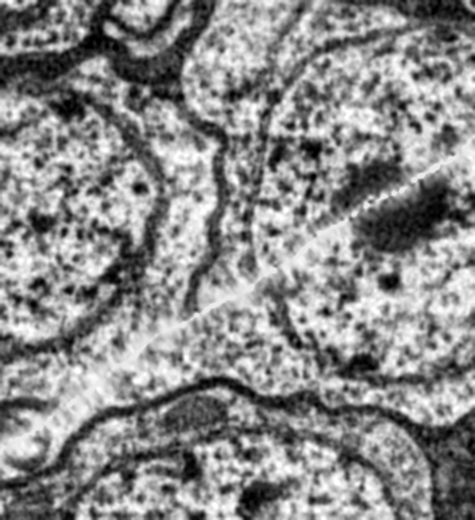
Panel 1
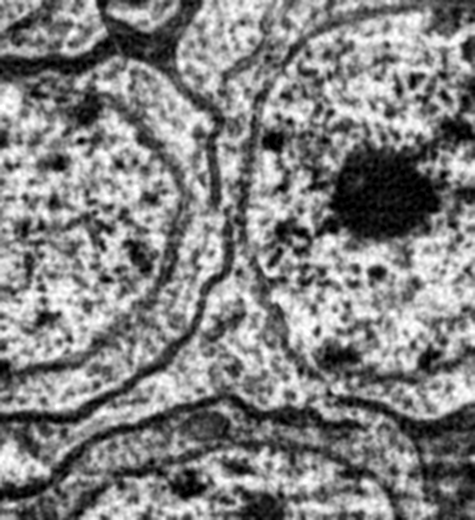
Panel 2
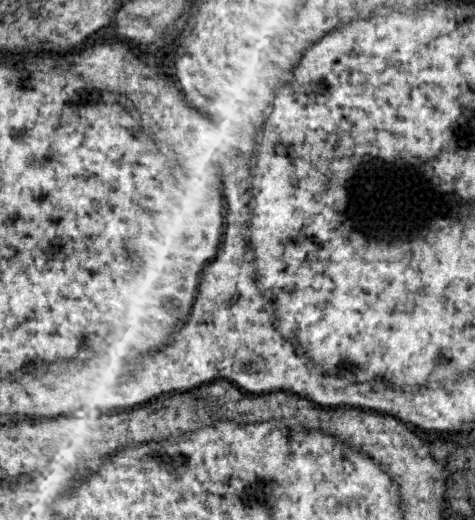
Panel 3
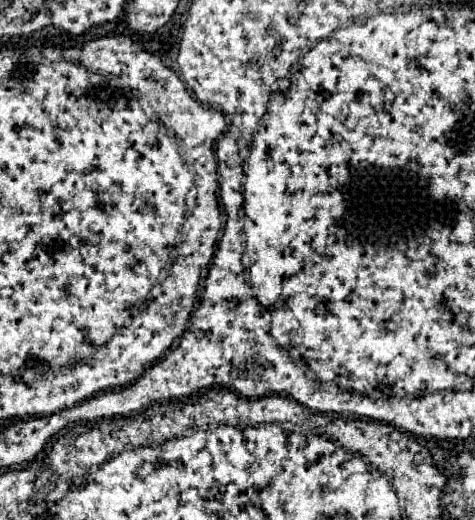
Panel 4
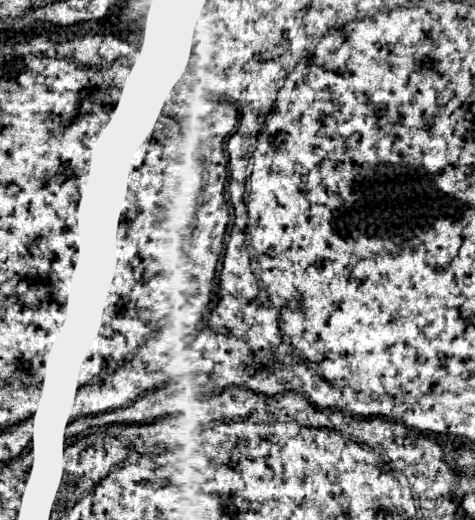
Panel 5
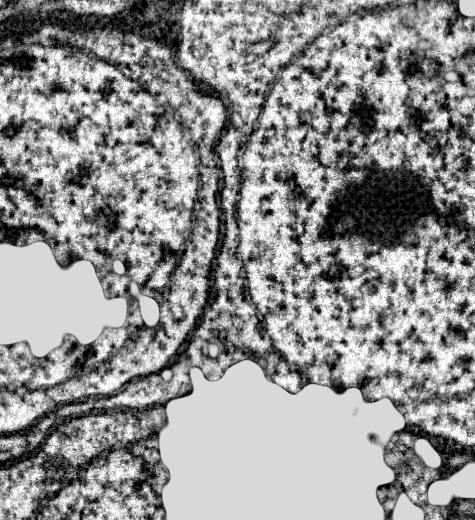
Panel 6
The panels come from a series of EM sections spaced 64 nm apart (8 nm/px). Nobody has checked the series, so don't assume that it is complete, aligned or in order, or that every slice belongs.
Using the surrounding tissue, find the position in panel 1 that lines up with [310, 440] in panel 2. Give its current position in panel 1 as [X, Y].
[307, 424]

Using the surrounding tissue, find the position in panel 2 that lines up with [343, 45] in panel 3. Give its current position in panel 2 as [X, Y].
[332, 39]

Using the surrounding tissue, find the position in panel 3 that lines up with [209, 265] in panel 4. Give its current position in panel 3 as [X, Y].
[212, 259]

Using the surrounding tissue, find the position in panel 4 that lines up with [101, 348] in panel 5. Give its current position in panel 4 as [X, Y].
[87, 336]

